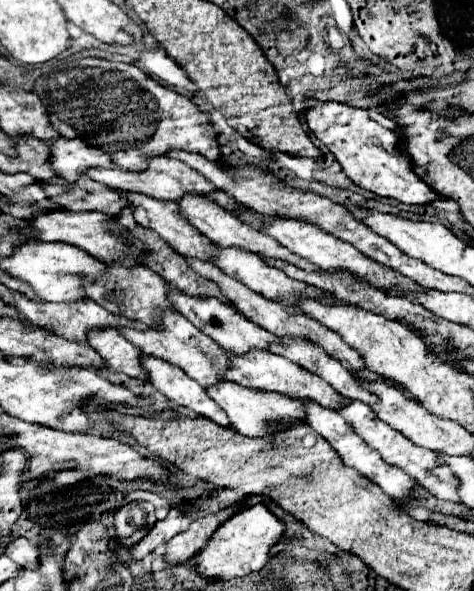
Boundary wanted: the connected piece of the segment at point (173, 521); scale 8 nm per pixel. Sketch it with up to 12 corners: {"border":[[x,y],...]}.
{"border":[[176,508],[130,550],[142,560],[178,534],[184,514]]}

